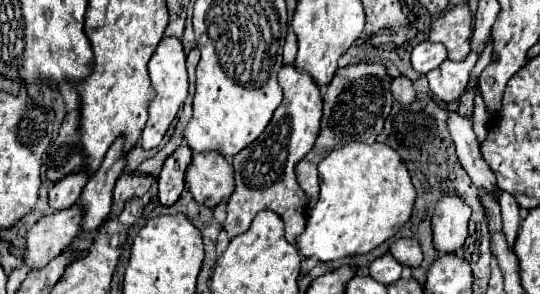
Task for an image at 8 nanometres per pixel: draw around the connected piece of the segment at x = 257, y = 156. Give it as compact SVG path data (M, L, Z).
M283 65L279 69L277 77L279 77L279 85L283 87L281 105L275 109L273 119L267 125L267 129L263 131L263 135L259 135L253 145L247 145L247 149L243 149L241 153L237 153L233 157L235 191L227 203L227 219L223 223L223 229L227 231L229 237L241 235L249 229L253 217L259 211L271 209L277 215L281 215L281 219L285 221L285 239L291 245L295 245L295 237L299 237L299 233L303 231L303 221L305 221L305 197L303 197L303 191L295 179L295 165L311 151L311 147L319 135L319 121L323 115L323 97L321 97L319 85L315 85L315 81L311 81L311 77L307 77L307 73L299 73L299 69L295 69L293 65Z

